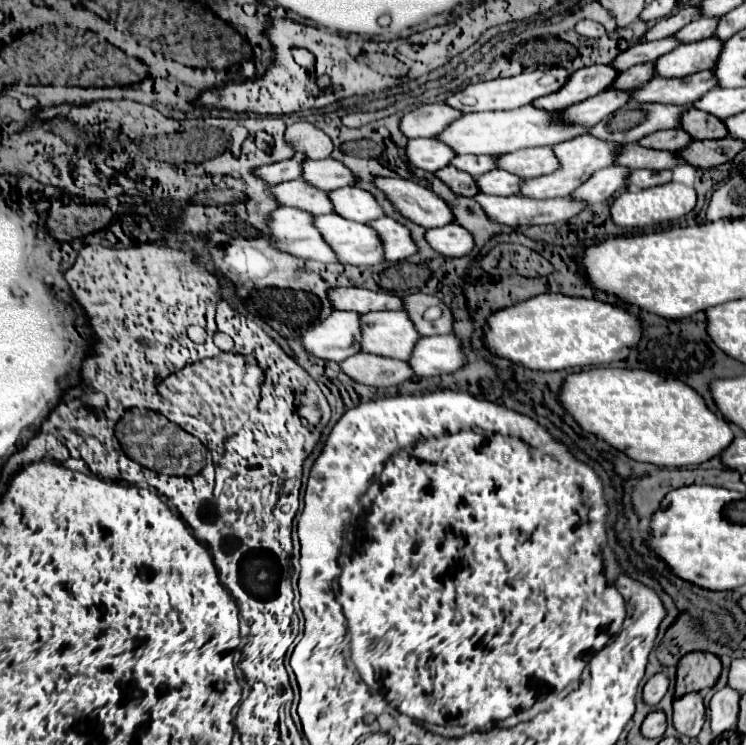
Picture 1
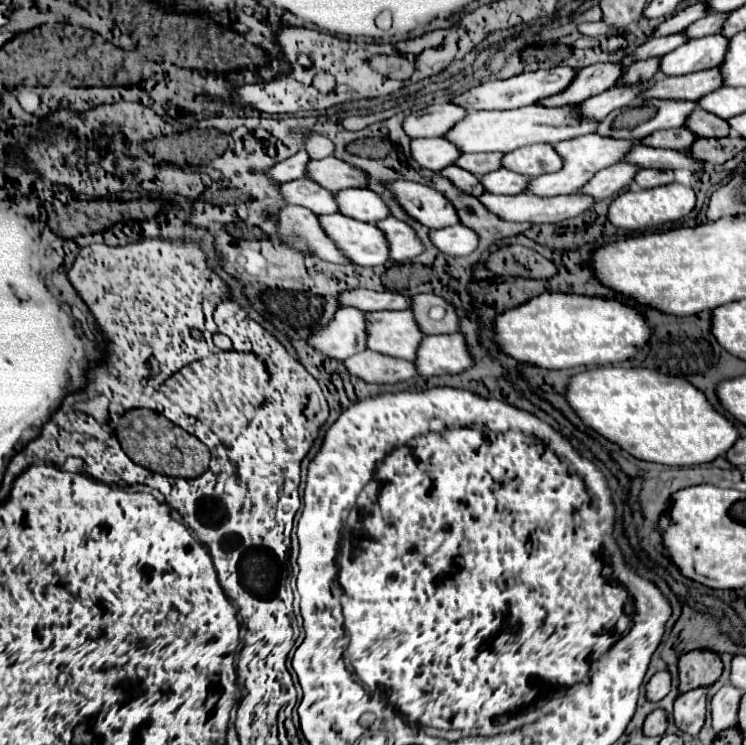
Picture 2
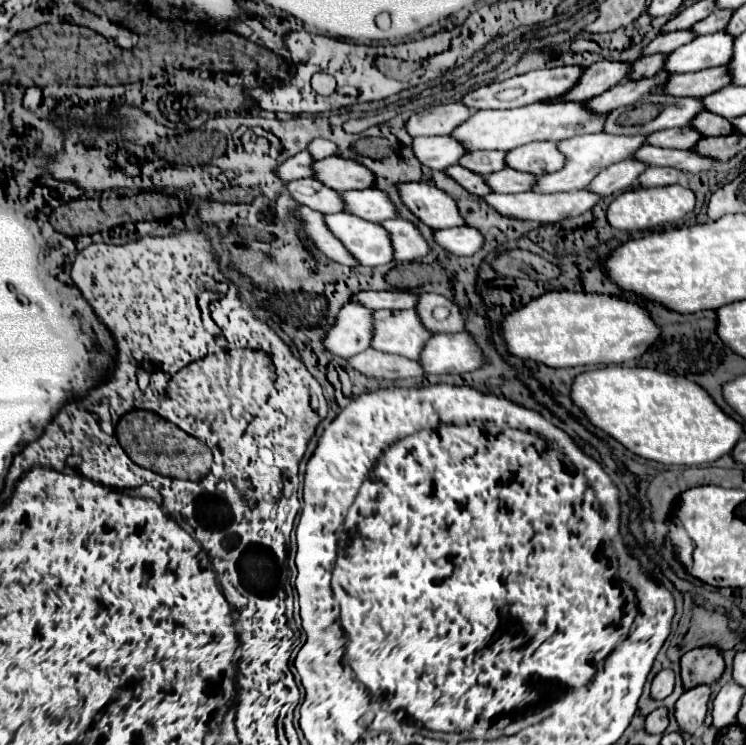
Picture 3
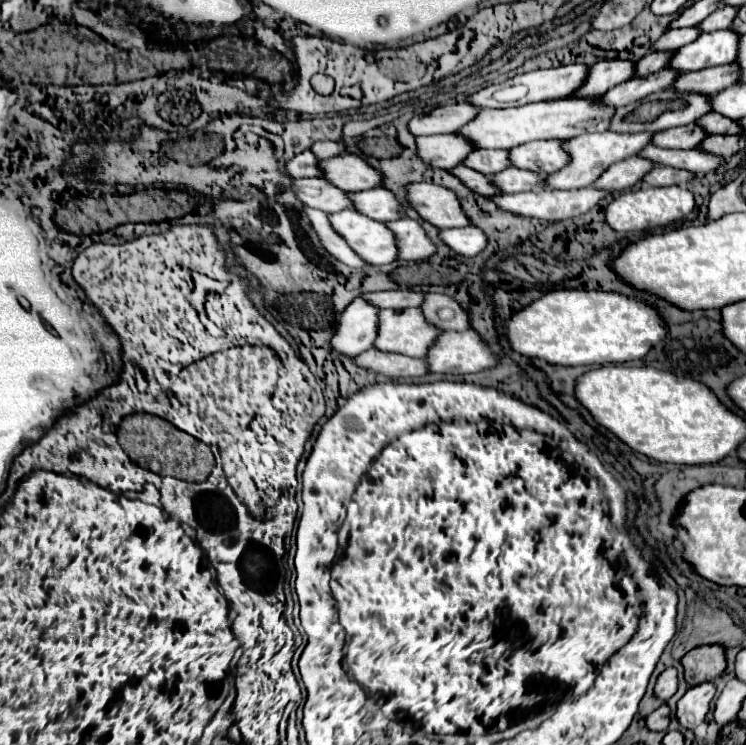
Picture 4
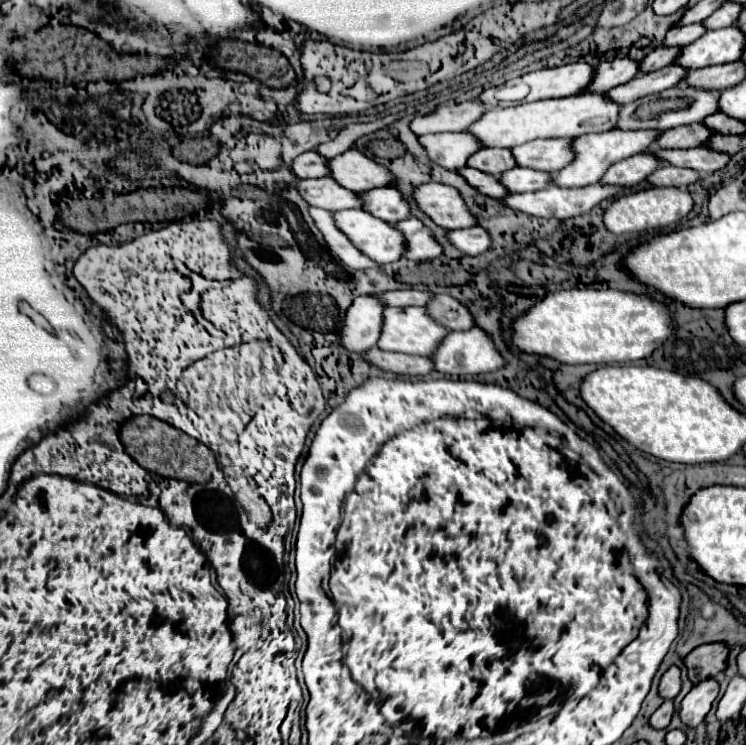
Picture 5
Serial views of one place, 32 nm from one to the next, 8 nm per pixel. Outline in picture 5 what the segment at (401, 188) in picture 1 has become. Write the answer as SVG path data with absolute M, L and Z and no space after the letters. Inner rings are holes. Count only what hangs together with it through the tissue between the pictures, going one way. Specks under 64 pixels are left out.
M428 182L416 188L414 192L420 208L442 228L472 228L476 226L476 216L468 212L468 204L464 204L464 196L456 192L456 188L440 182Z

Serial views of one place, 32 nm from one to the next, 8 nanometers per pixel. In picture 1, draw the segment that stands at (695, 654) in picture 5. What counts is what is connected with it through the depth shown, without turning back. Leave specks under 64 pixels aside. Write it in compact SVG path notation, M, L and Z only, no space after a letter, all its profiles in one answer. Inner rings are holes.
M690 652L678 662L678 680L676 680L676 698L694 692L708 690L716 684L722 672L722 662L718 656L708 652Z

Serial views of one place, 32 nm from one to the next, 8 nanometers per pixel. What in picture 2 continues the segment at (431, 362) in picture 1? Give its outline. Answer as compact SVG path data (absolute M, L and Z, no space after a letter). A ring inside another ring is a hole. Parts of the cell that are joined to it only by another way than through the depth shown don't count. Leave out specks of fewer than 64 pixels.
M462 332L426 336L414 360L422 376L460 374L470 370L476 362Z

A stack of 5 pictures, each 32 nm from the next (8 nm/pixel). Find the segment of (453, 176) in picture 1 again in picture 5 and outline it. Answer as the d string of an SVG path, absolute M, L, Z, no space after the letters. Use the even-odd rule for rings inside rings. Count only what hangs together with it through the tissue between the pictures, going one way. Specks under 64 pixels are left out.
M470 166L460 168L458 174L464 174L464 176L468 178L468 184L472 184L478 192L482 192L482 194L486 194L486 196L490 196L490 198L500 200L502 196L510 194L510 192L506 192L506 190L500 186L500 180L498 180L496 176L492 176L492 174L480 172L480 170L470 168Z

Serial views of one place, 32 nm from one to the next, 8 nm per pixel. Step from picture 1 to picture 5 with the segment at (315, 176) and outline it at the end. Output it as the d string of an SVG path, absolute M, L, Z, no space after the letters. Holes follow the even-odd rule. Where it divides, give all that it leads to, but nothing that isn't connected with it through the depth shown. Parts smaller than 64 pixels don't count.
M356 146L328 160L328 168L330 176L338 184L354 192L368 192L372 188L394 184L394 178L392 174L388 174L388 168Z

